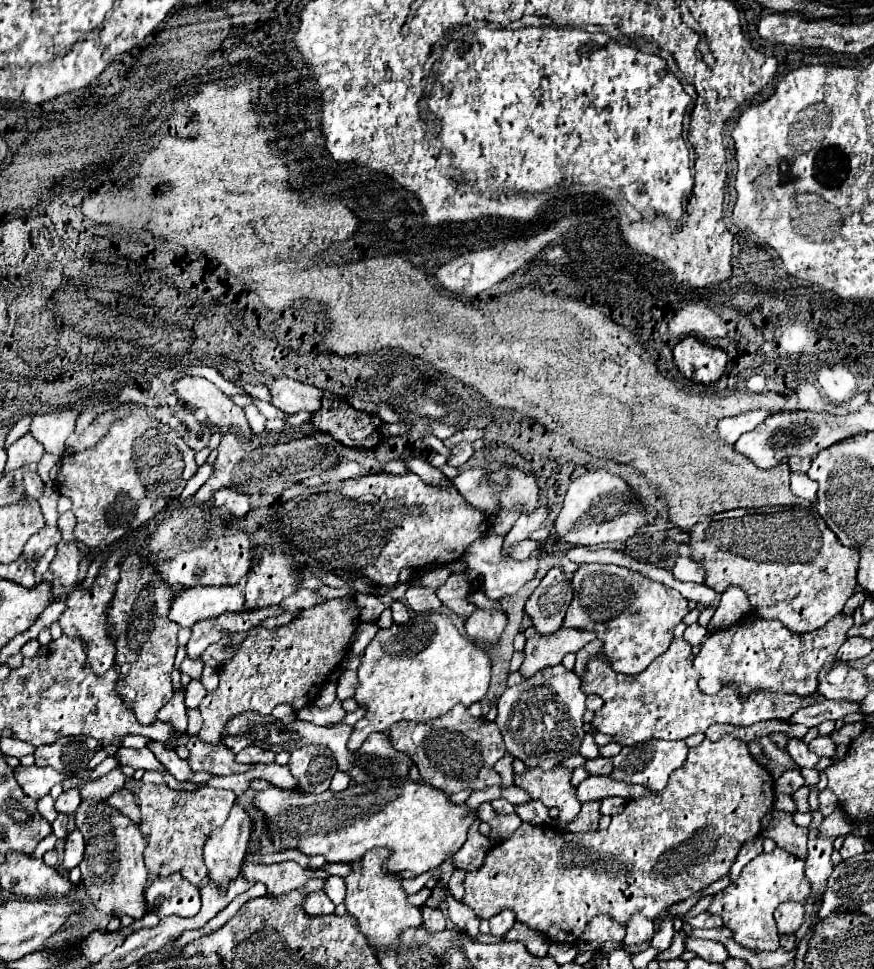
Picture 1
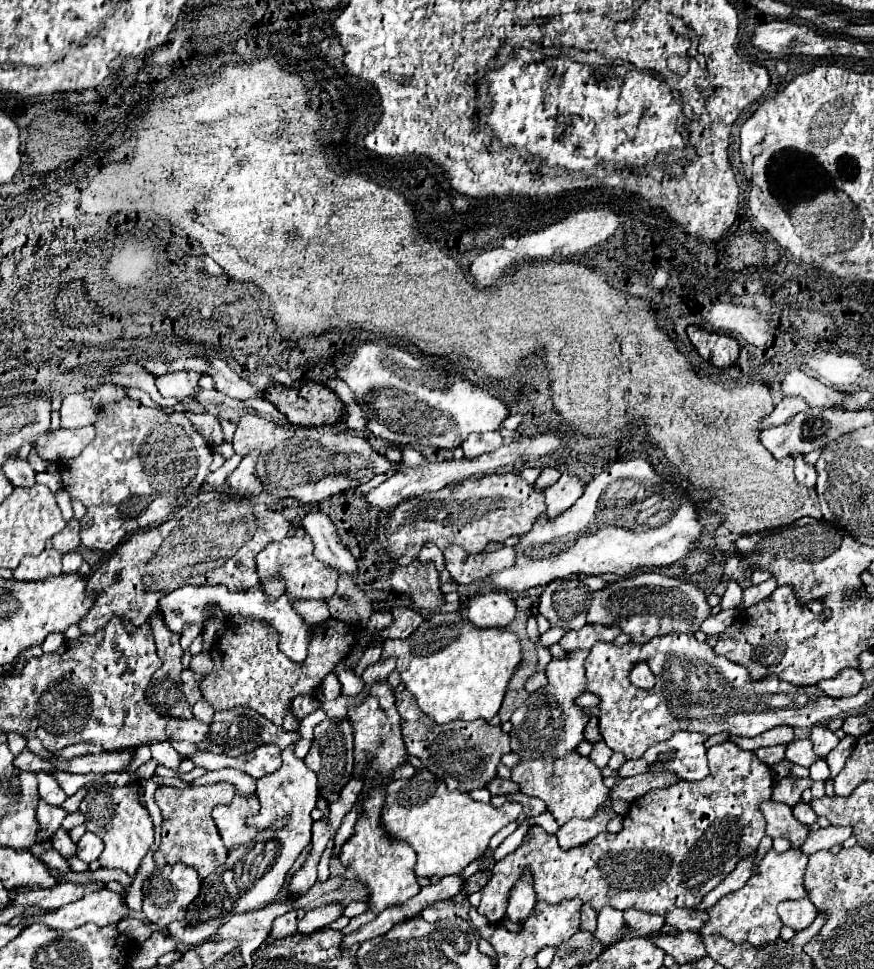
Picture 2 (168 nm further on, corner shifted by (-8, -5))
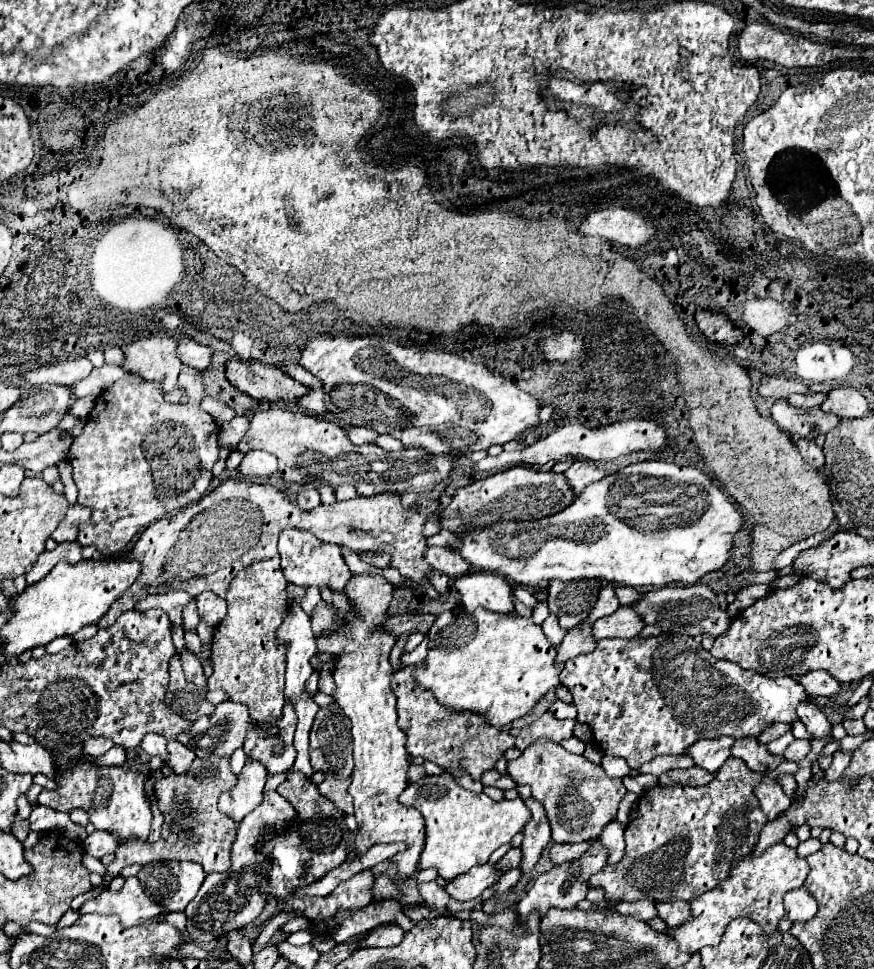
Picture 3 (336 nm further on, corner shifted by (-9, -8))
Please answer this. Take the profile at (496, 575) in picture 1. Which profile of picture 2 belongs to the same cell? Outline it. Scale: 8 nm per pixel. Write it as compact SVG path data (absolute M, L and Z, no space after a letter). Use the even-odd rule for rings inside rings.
M631 459L631 461L617 461L609 469L605 469L599 477L587 483L583 495L573 503L573 507L565 509L557 517L541 517L535 519L533 529L519 537L515 545L515 565L507 567L491 577L493 585L501 591L527 591L537 585L547 585L553 579L561 579L573 573L583 575L603 575L613 573L617 577L631 577L639 569L657 569L673 565L685 559L691 551L695 551L695 543L701 539L705 531L703 523L699 521L697 503L679 493L679 487L665 481L649 461L645 459Z

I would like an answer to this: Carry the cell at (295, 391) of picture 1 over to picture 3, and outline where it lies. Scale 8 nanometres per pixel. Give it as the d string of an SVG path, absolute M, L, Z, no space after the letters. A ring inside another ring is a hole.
M180 340L178 342L178 356L184 364L190 364L192 368L198 368L200 372L206 372L212 358L212 348L202 346L194 340Z

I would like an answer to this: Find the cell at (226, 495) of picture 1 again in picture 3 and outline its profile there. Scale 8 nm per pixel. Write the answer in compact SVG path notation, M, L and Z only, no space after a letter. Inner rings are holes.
M248 452L238 470L244 480L250 482L268 480L276 472L276 456L268 452Z

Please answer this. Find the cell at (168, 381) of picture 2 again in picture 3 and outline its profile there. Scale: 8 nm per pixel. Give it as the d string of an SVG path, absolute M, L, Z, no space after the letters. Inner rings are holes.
M152 336L122 346L126 356L124 370L140 372L146 380L154 380L162 384L166 392L172 392L182 370L182 360L178 358L176 348L176 340L166 336Z

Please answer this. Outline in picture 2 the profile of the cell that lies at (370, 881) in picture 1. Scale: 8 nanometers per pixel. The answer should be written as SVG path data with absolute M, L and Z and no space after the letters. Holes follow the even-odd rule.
M387 681L375 683L365 701L359 707L349 709L349 721L353 725L355 735L355 769L353 777L363 779L361 789L361 817L357 819L351 837L345 841L339 853L339 861L351 869L359 881L363 881L369 889L369 911L353 917L345 929L341 929L343 935L349 935L357 931L361 925L373 921L381 909L389 905L405 903L409 897L415 897L419 893L417 875L413 871L415 867L415 851L411 845L403 841L391 841L389 833L381 825L381 807L385 803L385 787L393 781L393 771L401 767L407 761L407 749L405 741L401 737L401 721L395 707L395 695Z

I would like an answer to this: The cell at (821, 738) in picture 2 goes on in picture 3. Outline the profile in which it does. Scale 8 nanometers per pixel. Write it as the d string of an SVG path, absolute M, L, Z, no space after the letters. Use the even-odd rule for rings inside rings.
M804 702L798 706L798 716L804 722L806 730L812 734L812 740L832 738L832 724L828 722L828 718L818 706Z

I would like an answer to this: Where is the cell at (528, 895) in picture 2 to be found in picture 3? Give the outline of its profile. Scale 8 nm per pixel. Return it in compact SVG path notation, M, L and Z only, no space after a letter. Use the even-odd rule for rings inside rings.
M534 798L526 800L525 804L530 808L532 816L530 816L526 828L522 830L522 834L524 834L524 840L522 840L522 846L520 846L522 848L522 862L520 862L522 878L512 888L514 896L524 896L526 894L526 888L534 880L536 862L538 862L542 850L550 842L550 824L548 824L548 818L544 814L542 804L538 800L534 800Z

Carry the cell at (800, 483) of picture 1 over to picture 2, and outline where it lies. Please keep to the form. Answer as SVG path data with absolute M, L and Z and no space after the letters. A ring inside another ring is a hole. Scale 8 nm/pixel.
M797 455L795 457L795 477L799 483L803 483L805 487L815 487L815 479L817 479L817 473L815 473L815 465L807 463L803 459L803 455Z

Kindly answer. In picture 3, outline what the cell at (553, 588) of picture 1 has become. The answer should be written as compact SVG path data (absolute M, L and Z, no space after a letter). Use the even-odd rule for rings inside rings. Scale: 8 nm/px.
M552 580L548 586L546 604L550 612L558 616L560 626L564 630L570 630L590 614L598 598L598 590L600 590L598 580L572 580L572 582Z

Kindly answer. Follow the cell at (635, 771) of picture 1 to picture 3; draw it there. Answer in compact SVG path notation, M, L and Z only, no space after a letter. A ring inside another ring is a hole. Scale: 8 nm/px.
M720 736L720 738L712 738L712 740L698 740L686 750L686 754L694 760L696 766L714 774L722 766L722 762L730 756L732 742L734 742L734 738L730 738L730 736Z

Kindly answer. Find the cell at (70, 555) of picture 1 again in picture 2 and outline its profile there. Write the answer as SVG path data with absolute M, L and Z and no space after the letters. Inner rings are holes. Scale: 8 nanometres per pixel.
M71 519L67 523L67 527L57 533L51 541L53 541L53 547L61 553L71 553L71 551L77 551L79 549L79 531L81 531L81 521L79 519Z

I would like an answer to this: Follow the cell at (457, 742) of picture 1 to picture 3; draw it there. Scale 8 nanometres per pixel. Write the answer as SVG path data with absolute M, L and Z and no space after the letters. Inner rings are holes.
M402 666L392 676L392 690L398 698L398 726L408 736L408 754L422 756L424 760L442 766L454 778L458 778L462 772L468 772L472 780L480 780L480 776L492 770L496 760L500 760L504 752L514 746L514 736L486 724L482 716L474 716L468 712L456 714L442 708L432 692L426 692L414 684L412 670L414 666Z

